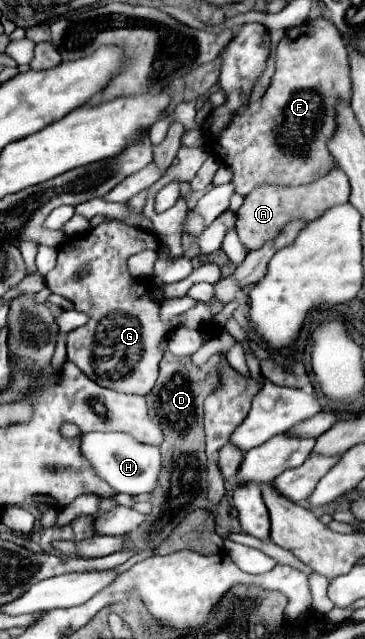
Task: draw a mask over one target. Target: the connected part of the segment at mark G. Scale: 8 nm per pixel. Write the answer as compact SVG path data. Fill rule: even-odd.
M109 220L83 236L65 240L57 250L57 266L45 276L47 288L53 294L61 294L75 304L75 310L89 314L85 326L67 334L67 360L79 366L81 372L99 386L145 396L157 380L159 360L163 356L159 342L169 328L161 324L159 304L149 298L145 284L133 282L125 266L129 256L145 248L157 250L157 246L159 240L155 234L119 220ZM79 268L89 270L87 278L75 278Z

